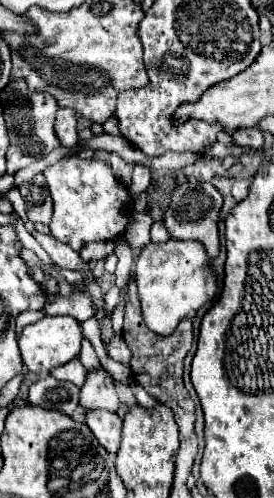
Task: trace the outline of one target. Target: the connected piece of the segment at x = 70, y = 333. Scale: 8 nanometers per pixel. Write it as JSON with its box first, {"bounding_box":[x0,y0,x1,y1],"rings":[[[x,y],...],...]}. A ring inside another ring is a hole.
{"bounding_box":[18,317,82,375],"rings":[[[44,317],[38,323],[28,325],[18,337],[22,363],[34,375],[48,375],[52,369],[78,357],[80,343],[82,343],[82,327],[72,317]]]}

